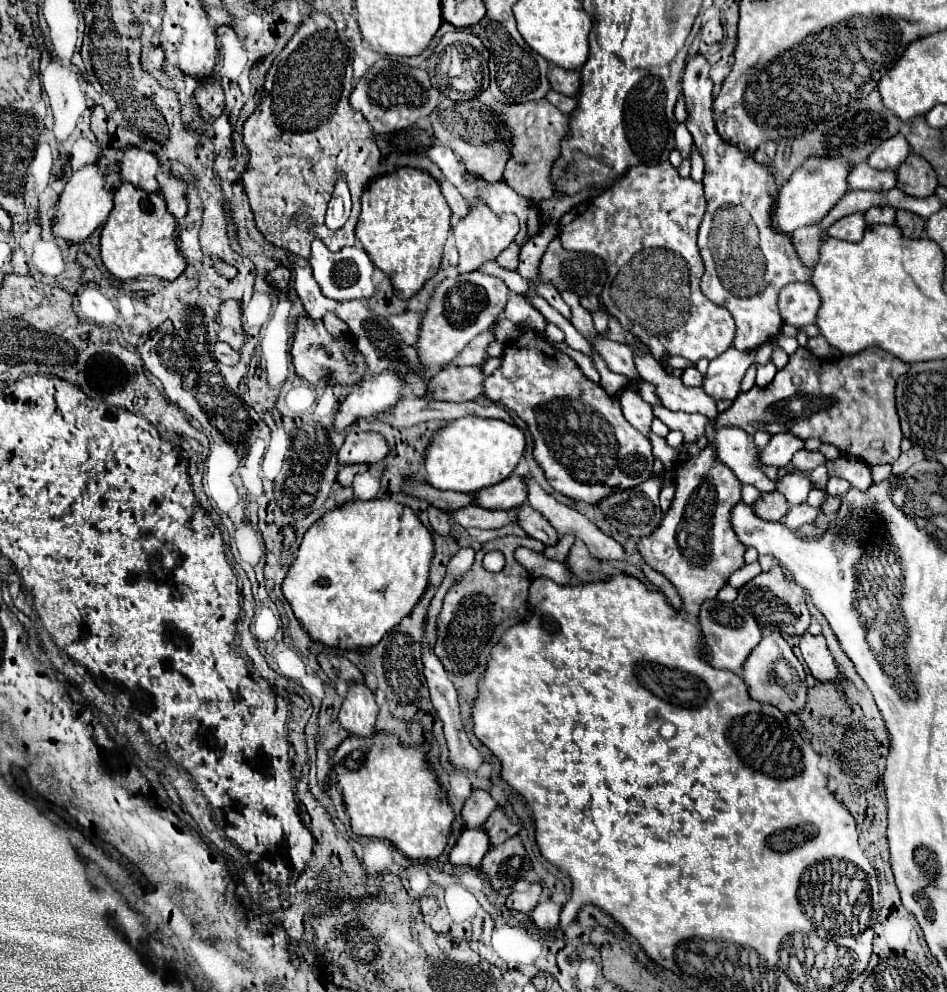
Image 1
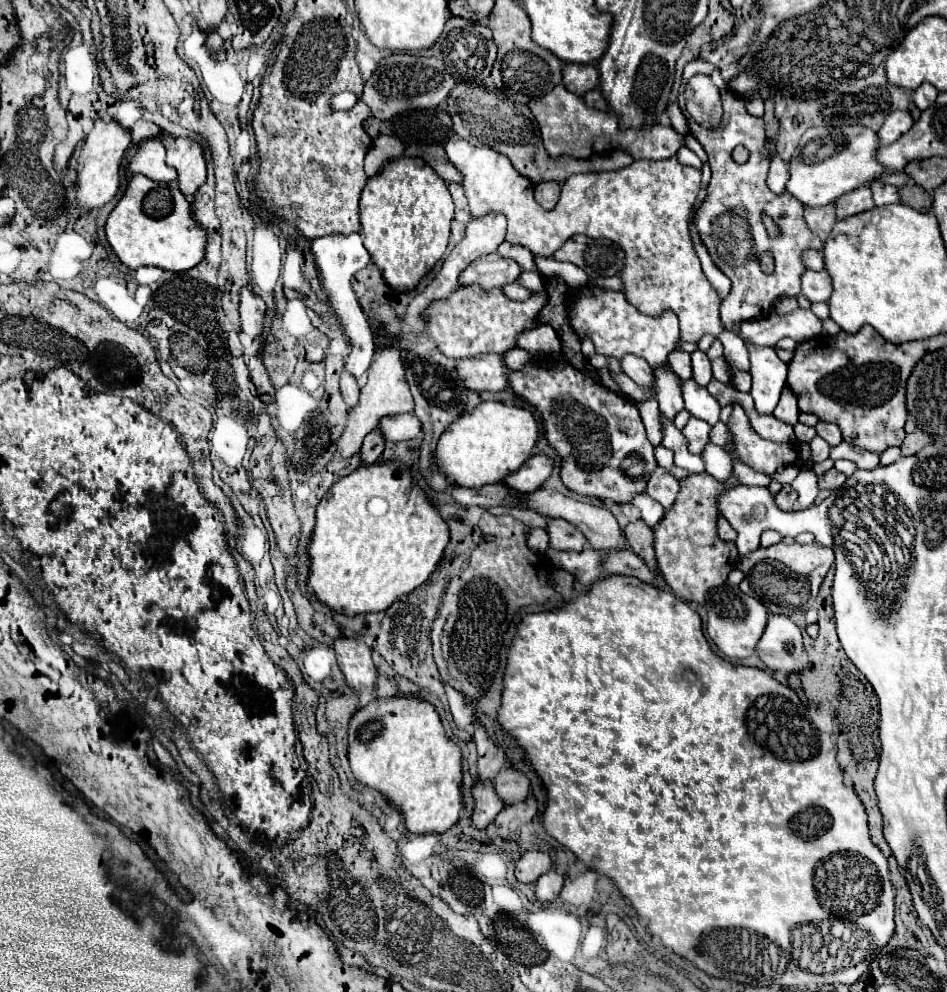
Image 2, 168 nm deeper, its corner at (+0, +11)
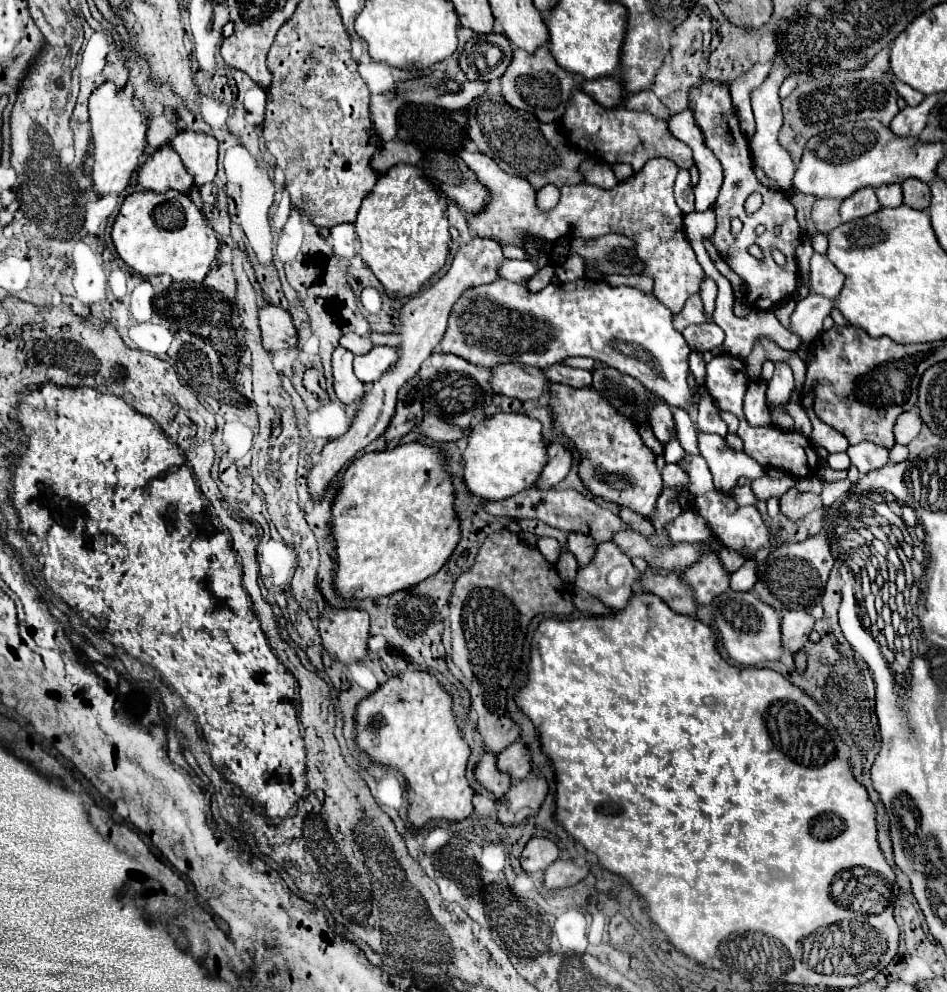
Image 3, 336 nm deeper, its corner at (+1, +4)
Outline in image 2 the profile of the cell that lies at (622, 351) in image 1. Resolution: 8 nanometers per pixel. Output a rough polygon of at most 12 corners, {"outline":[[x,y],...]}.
{"outline":[[621,358],[621,368],[633,382],[651,388],[653,372],[643,358]]}

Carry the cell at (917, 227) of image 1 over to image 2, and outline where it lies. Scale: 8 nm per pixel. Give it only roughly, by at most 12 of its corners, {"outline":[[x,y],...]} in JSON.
{"outline":[[917,184],[899,188],[901,202],[917,212],[931,210],[931,196]]}

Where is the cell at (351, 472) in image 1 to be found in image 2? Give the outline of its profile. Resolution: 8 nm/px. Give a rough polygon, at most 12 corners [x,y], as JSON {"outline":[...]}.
{"outline":[[377,430],[369,432],[361,450],[361,464],[375,464],[385,446]]}

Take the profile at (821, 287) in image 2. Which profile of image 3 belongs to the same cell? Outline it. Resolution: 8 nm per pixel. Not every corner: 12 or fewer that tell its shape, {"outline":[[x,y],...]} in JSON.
{"outline":[[826,255],[810,261],[812,291],[836,299],[844,275]]}

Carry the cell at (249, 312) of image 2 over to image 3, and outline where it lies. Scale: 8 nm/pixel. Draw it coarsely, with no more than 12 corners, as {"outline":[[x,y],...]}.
{"outline":[[260,309],[262,345],[268,351],[298,345],[298,331],[286,309]]}

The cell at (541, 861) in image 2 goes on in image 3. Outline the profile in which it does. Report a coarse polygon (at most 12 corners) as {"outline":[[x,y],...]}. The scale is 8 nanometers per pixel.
{"outline":[[532,837],[520,857],[526,871],[546,869],[558,845]]}

